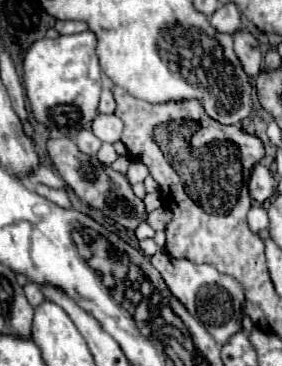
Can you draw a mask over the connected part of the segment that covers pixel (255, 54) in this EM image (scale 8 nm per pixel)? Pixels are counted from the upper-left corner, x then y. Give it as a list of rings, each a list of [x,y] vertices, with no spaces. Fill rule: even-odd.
[[[239,30],[239,34],[235,34],[233,38],[235,38],[235,54],[241,60],[241,66],[243,66],[245,74],[249,78],[259,76],[263,54],[261,54],[257,38],[253,34],[249,34],[247,30]]]

